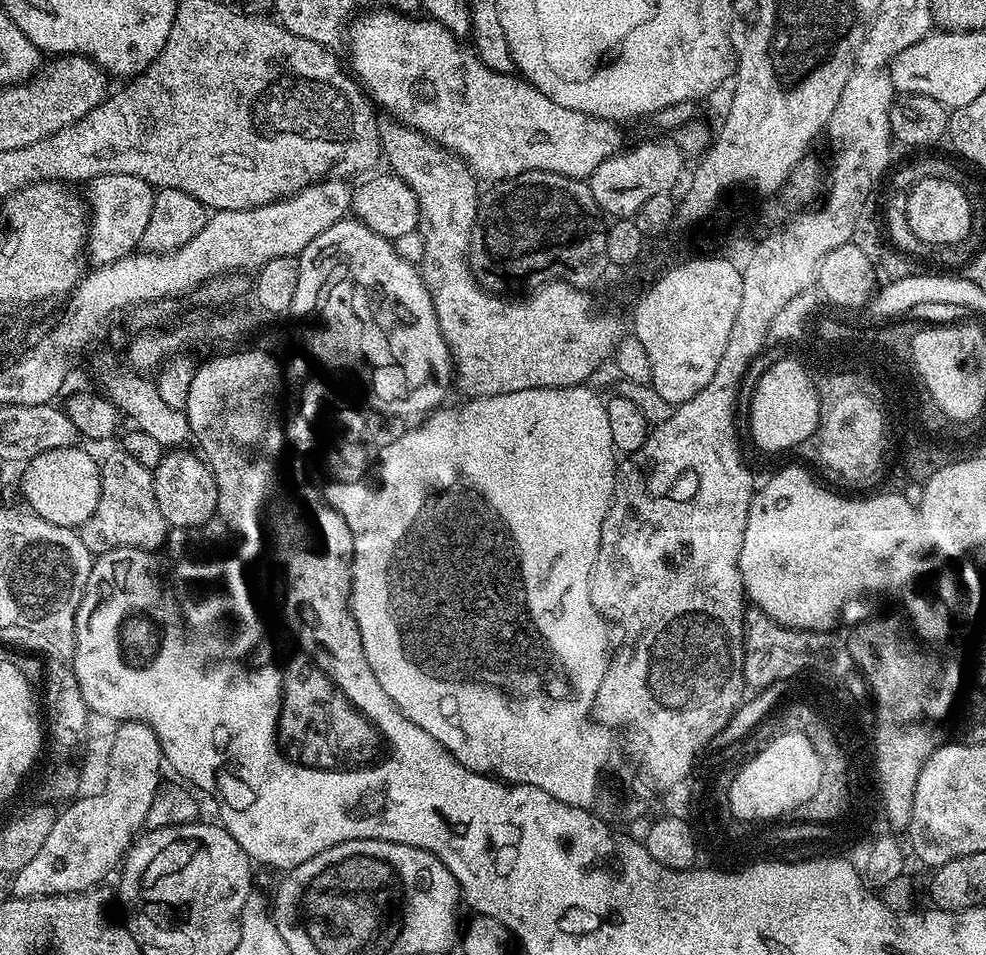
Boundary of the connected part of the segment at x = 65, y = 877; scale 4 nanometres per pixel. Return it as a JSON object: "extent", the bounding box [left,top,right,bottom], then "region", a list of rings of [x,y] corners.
{"extent":[11,720,164,898],"region":[[[137,720],[123,721],[117,727],[114,734],[113,750],[109,754],[109,770],[108,777],[106,778],[104,792],[98,794],[97,797],[82,798],[81,800],[73,800],[67,805],[68,808],[65,812],[61,811],[57,815],[54,822],[54,830],[50,830],[50,835],[46,837],[46,843],[42,845],[42,850],[38,850],[38,855],[31,860],[26,866],[22,866],[22,870],[18,870],[12,877],[12,892],[11,895],[16,898],[27,898],[30,896],[75,896],[77,892],[91,892],[100,884],[108,875],[113,872],[114,869],[123,861],[127,851],[132,847],[132,841],[136,839],[138,833],[145,827],[145,820],[147,818],[148,811],[151,808],[152,800],[155,798],[155,794],[158,788],[162,784],[160,779],[160,764],[162,768],[162,761],[164,760],[164,751],[160,748],[158,738],[154,734],[154,730],[149,724],[143,724]]]}

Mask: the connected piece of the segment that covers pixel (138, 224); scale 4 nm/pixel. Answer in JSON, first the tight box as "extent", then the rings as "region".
{"extent":[86,174,156,266],"region":[[[106,174],[87,181],[86,188],[86,204],[90,209],[87,259],[93,265],[101,266],[133,255],[141,247],[146,226],[150,222],[150,210],[154,210],[156,192],[153,185],[134,174]]]}

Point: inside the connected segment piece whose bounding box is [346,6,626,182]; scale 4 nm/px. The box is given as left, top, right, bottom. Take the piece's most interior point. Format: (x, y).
(500, 125)

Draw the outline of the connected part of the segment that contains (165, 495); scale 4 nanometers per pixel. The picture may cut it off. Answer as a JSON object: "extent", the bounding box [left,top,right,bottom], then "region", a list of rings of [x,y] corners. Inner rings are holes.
{"extent":[152,450,218,530],"region":[[[168,450],[161,455],[158,466],[152,474],[154,478],[154,498],[158,498],[158,510],[162,510],[162,518],[166,518],[166,522],[173,529],[199,530],[216,513],[218,486],[212,469],[208,467],[207,463],[197,453],[196,457],[194,453],[184,451],[188,450]]]}

